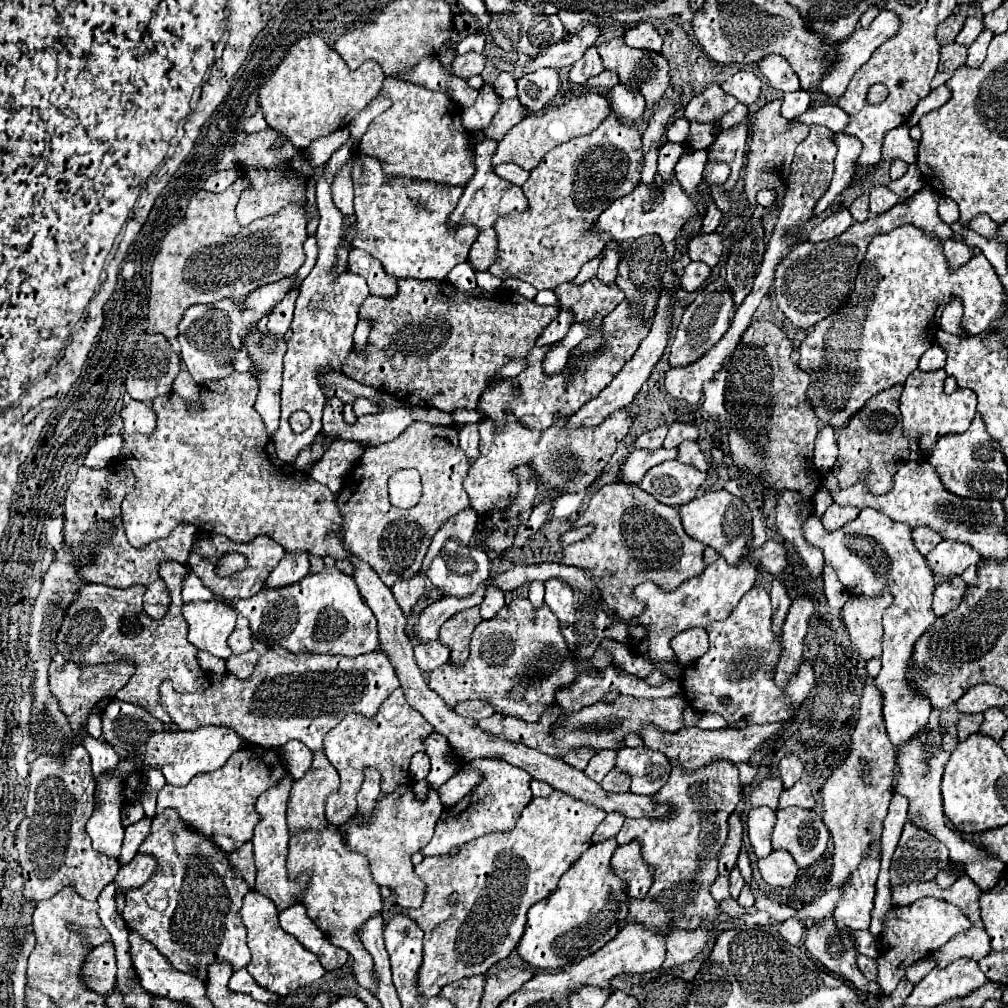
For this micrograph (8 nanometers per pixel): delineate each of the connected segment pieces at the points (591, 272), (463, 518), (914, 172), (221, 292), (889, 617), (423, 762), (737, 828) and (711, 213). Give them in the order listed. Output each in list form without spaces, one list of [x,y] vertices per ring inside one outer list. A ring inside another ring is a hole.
[[[595,258],[595,260],[591,260],[591,262],[587,262],[583,268],[581,268],[581,272],[579,272],[579,276],[573,280],[575,284],[583,284],[583,282],[587,282],[587,280],[591,280],[595,274],[597,274],[597,266],[599,266],[599,260],[601,258]]]
[[[473,508],[461,510],[459,514],[455,514],[451,520],[447,520],[439,532],[433,536],[433,542],[429,546],[429,554],[427,554],[427,564],[431,564],[431,560],[435,558],[435,552],[439,552],[439,548],[443,548],[443,540],[447,540],[447,536],[459,536],[459,540],[463,540],[463,544],[469,544],[475,528],[477,528],[477,512]]]
[[[910,164],[908,171],[901,178],[891,181],[888,185],[899,197],[906,199],[920,190],[925,182],[917,164]]]
[[[237,178],[221,194],[201,190],[191,198],[185,218],[165,234],[153,260],[151,296],[141,326],[143,332],[162,334],[173,340],[177,338],[177,324],[189,306],[219,302],[223,298],[233,298],[237,304],[245,302],[253,290],[289,278],[303,266],[307,214],[301,204],[291,202],[277,214],[241,226],[235,218],[235,204],[247,188],[249,180]]]
[[[873,508],[861,510],[857,520],[845,524],[841,530],[835,532],[825,530],[821,520],[813,514],[809,516],[803,528],[805,528],[805,540],[823,550],[825,562],[837,570],[841,584],[851,594],[879,596],[879,592],[885,586],[889,586],[893,592],[893,604],[885,610],[883,616],[883,628],[885,628],[883,656],[881,656],[883,666],[879,676],[875,678],[875,684],[883,692],[883,716],[897,758],[901,744],[909,742],[921,730],[925,730],[925,724],[931,714],[931,704],[927,704],[927,698],[919,696],[919,692],[915,692],[911,684],[907,684],[905,674],[915,640],[935,622],[932,608],[935,576],[927,566],[925,558],[915,548],[911,538],[911,528],[903,522],[891,520],[885,514],[879,514]]]
[[[415,754],[409,766],[409,774],[413,780],[425,780],[429,774],[429,756],[427,754]]]
[[[737,808],[729,818],[727,842],[723,846],[723,852],[719,854],[719,874],[721,876],[729,876],[729,872],[733,870],[733,866],[737,862],[737,854],[739,854],[739,848],[741,848],[741,834],[743,834],[743,826],[741,826],[739,808]]]
[[[705,192],[705,197],[709,210],[703,220],[701,220],[701,232],[699,232],[699,234],[708,234],[714,232],[720,225],[722,218],[722,213],[717,209],[708,192]]]

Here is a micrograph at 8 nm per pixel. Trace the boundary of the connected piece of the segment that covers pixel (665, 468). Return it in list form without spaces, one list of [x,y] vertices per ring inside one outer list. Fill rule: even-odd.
[[[669,460],[651,468],[637,486],[661,504],[683,506],[695,498],[705,478],[707,474],[699,472],[697,468],[679,460]]]

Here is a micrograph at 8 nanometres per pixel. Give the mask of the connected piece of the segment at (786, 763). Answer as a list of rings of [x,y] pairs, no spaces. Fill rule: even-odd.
[[[787,754],[781,762],[779,762],[779,772],[781,772],[781,780],[785,784],[785,788],[791,788],[803,774],[803,764],[797,756]]]

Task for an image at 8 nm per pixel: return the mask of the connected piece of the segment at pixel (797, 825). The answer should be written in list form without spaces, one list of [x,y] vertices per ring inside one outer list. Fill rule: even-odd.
[[[777,810],[773,848],[787,850],[799,868],[813,864],[827,848],[829,832],[817,810]]]

